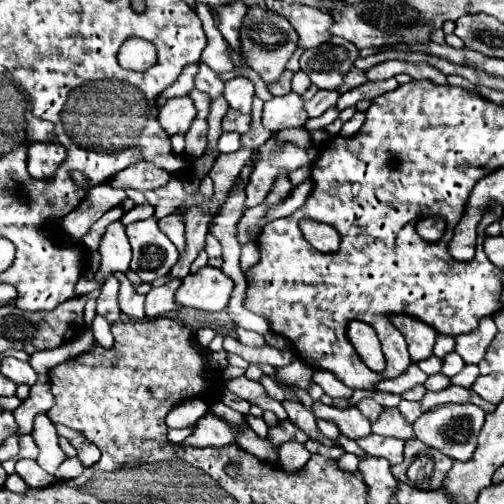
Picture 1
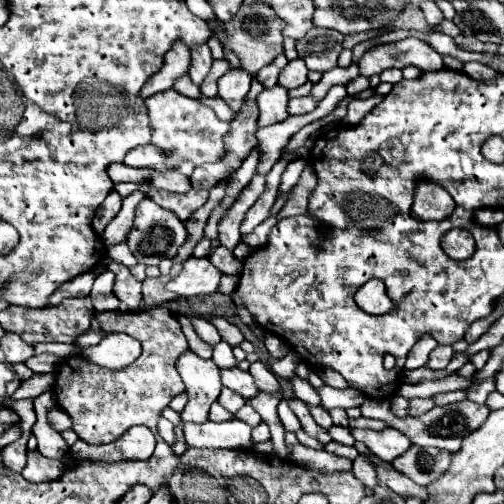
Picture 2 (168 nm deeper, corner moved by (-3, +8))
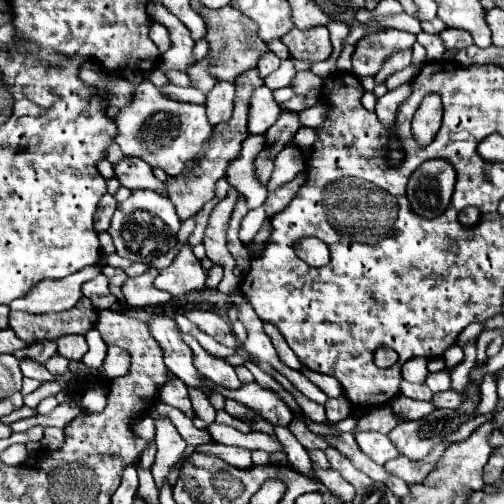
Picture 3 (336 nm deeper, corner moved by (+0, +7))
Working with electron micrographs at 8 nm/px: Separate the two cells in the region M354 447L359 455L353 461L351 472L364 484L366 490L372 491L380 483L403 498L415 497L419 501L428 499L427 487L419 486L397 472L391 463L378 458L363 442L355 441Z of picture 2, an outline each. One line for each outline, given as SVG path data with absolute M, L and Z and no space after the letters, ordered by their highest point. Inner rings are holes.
M355 441L354 447L358 450L359 455L366 456L372 461L372 465L376 469L378 483L389 487L390 490L393 490L403 498L415 497L419 501L428 499L427 487L419 486L419 484L409 480L404 474L397 472L391 463L384 462L381 458L378 458L363 442Z
M358 455L356 460L353 461L352 471L357 479L364 484L366 490L372 491L378 483L375 466L368 457Z

